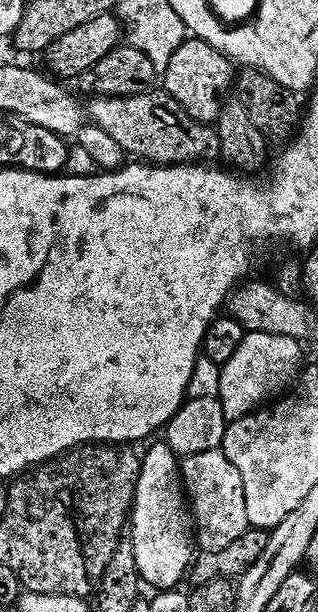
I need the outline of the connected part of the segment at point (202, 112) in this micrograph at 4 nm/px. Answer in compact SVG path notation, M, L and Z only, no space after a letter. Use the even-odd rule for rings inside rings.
M187 40L177 49L166 74L161 78L166 93L171 94L173 100L177 100L177 104L181 104L181 108L193 116L193 120L208 124L218 121L225 99L232 93L236 81L237 70L231 59L217 52L217 48L198 40Z

